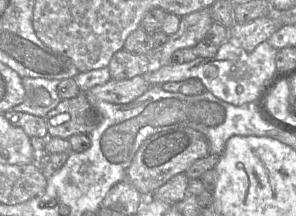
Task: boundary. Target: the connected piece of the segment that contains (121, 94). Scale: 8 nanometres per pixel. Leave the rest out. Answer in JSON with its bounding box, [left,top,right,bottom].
[86,75,151,104]

